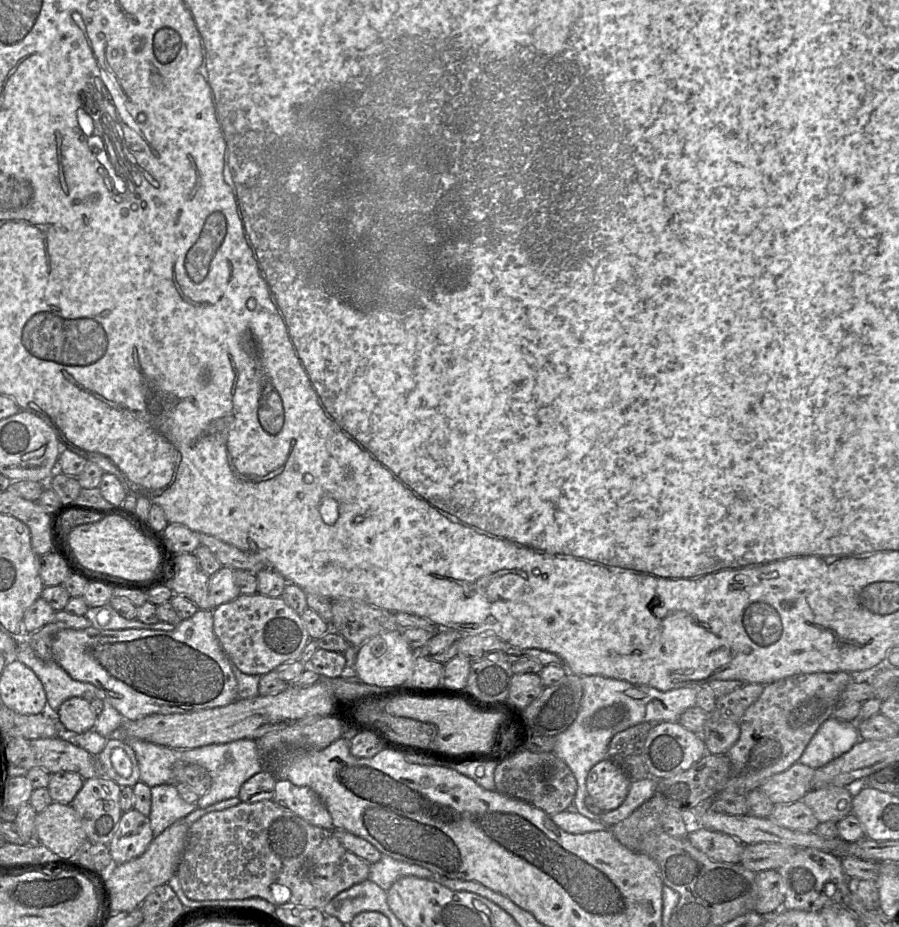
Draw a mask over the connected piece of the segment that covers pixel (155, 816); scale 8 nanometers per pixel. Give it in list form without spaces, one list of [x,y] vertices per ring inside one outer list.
[[[173,784],[151,787],[151,811],[149,819],[154,838],[179,819],[197,809],[196,803],[189,804],[179,795]]]

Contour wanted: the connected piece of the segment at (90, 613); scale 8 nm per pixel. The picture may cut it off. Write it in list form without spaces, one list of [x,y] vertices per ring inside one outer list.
[[[109,604],[97,607],[89,607],[85,616],[90,620],[94,628],[100,630],[119,630],[127,628],[154,629],[154,630],[173,630],[176,624],[164,621],[147,624],[138,619],[129,620],[122,617]]]

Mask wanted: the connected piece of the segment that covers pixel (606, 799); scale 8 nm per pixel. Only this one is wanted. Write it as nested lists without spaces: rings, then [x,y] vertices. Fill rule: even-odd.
[[[612,761],[596,763],[586,777],[587,794],[603,812],[617,809],[625,800],[631,780]]]

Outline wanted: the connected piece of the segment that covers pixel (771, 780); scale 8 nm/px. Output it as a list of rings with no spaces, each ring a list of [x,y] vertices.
[[[796,762],[787,770],[765,779],[759,788],[773,804],[791,804],[812,789],[815,769]]]

